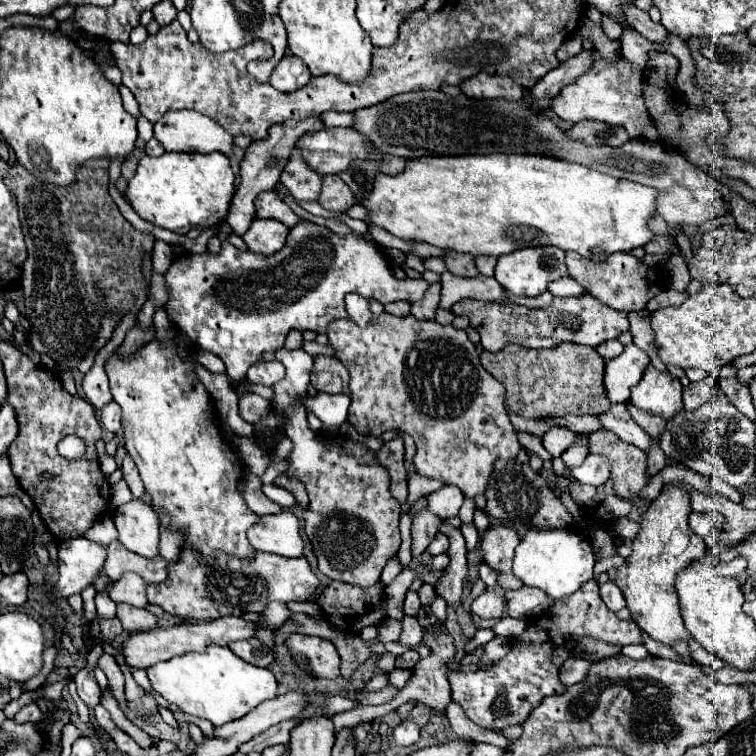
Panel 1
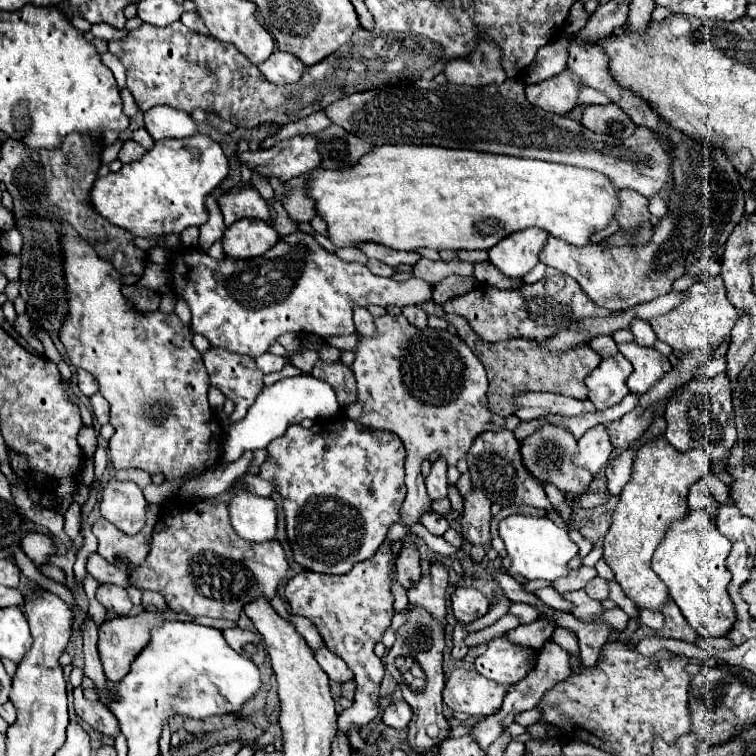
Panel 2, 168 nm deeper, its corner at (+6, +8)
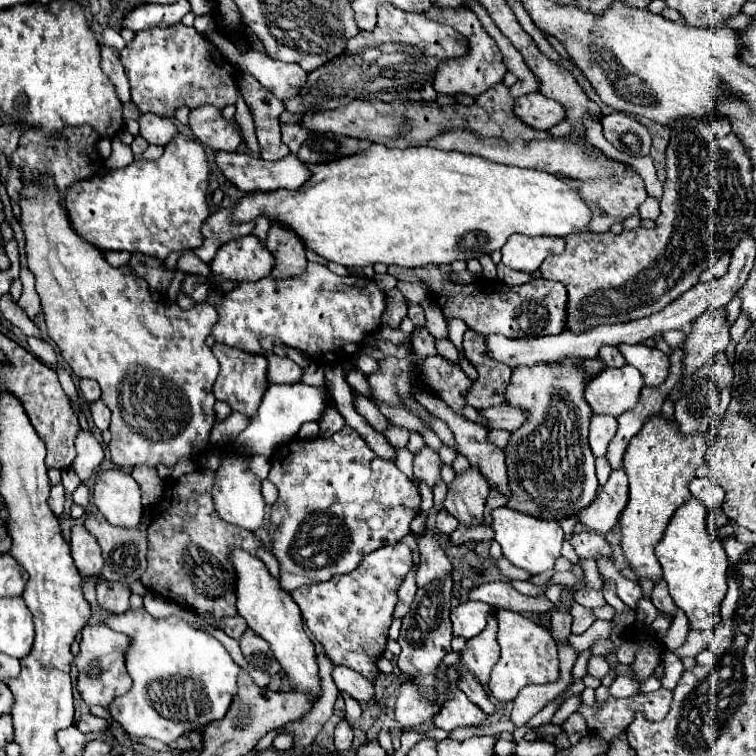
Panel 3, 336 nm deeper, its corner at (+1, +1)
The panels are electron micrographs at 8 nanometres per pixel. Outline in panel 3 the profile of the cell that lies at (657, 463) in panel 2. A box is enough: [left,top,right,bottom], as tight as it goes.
[619,414,705,582]

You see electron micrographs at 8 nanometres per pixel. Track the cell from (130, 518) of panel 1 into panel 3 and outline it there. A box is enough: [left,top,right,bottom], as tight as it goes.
[93,468,143,528]

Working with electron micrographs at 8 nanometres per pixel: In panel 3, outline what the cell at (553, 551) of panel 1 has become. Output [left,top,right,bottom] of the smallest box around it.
[491,506,563,574]

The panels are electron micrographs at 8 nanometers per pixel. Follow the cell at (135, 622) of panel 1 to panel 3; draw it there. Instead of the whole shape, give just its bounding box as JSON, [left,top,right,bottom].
[97,580,131,614]

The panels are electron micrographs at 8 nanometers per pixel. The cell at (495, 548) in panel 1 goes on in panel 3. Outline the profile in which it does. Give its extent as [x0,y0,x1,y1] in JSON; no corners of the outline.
[443,466,489,524]

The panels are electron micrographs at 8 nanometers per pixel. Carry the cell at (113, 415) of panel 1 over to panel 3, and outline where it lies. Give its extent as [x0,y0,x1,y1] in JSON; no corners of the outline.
[89,400,111,432]

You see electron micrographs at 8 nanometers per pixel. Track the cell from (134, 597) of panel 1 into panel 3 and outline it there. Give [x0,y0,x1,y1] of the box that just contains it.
[71,524,103,578]

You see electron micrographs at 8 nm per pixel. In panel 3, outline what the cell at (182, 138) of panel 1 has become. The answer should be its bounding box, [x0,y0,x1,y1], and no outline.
[139,114,177,146]

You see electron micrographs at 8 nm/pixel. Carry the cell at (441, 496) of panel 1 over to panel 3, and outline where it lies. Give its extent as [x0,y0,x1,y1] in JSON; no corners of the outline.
[413,446,441,488]

